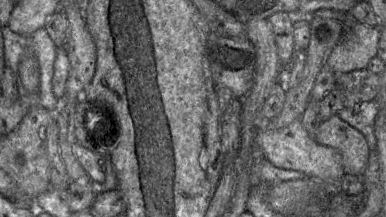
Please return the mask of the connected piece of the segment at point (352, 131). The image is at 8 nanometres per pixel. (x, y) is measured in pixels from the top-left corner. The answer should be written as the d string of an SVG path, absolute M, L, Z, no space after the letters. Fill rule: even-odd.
M335 114L321 122L313 139L340 152L346 173L362 176L368 163L370 149L360 131Z

